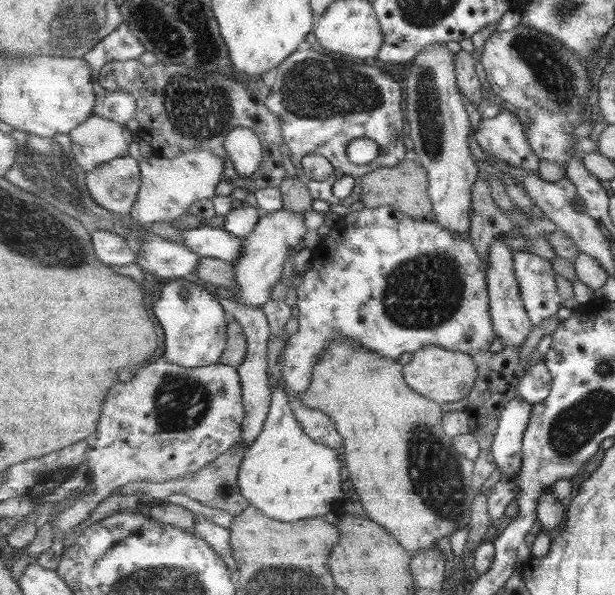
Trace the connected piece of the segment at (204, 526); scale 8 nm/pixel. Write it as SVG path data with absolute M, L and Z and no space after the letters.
M199 515L196 520L196 533L204 539L219 555L225 563L229 563L231 571L237 571L237 560L233 555L233 546L230 542L231 532L229 527L221 527L217 523Z

